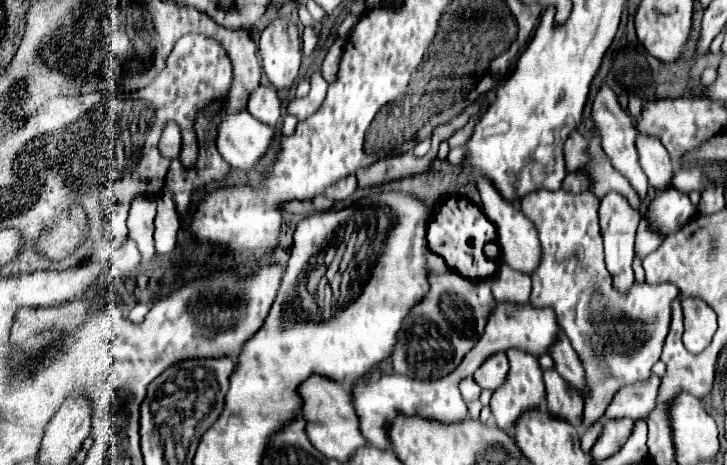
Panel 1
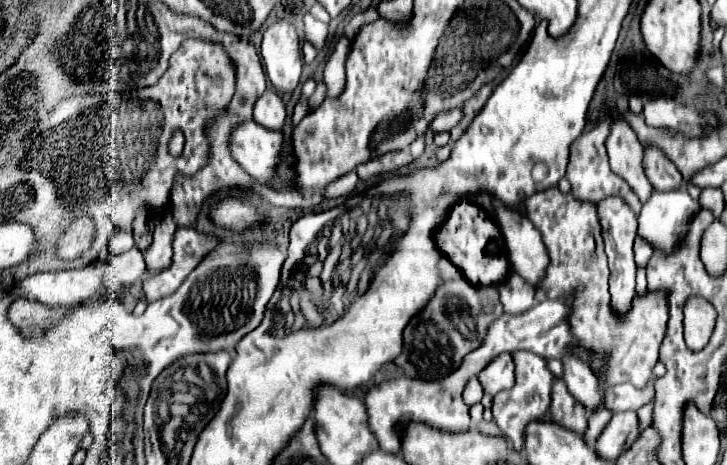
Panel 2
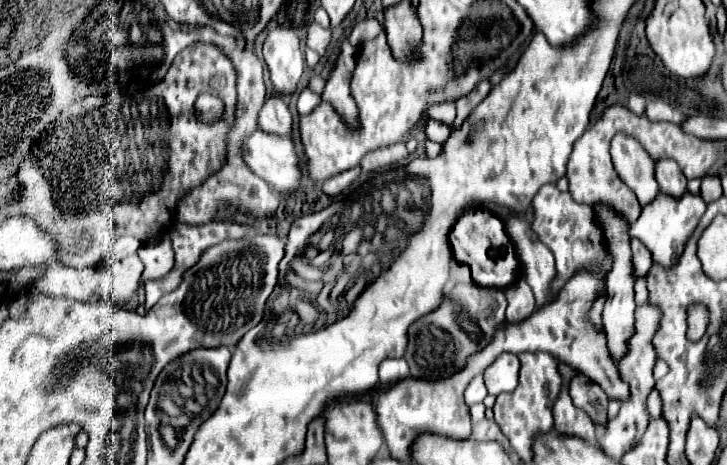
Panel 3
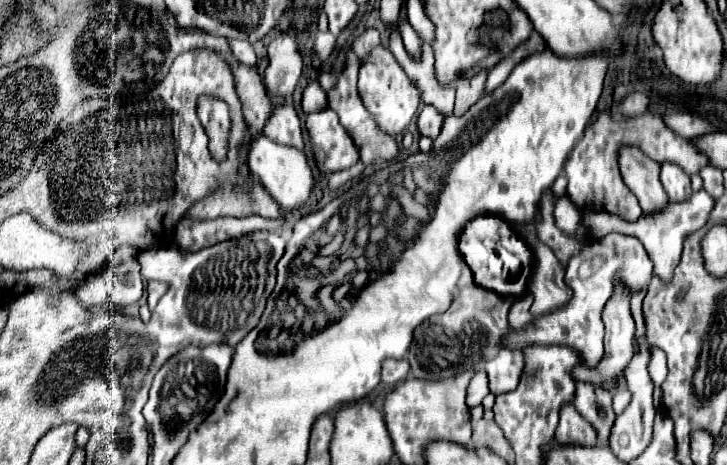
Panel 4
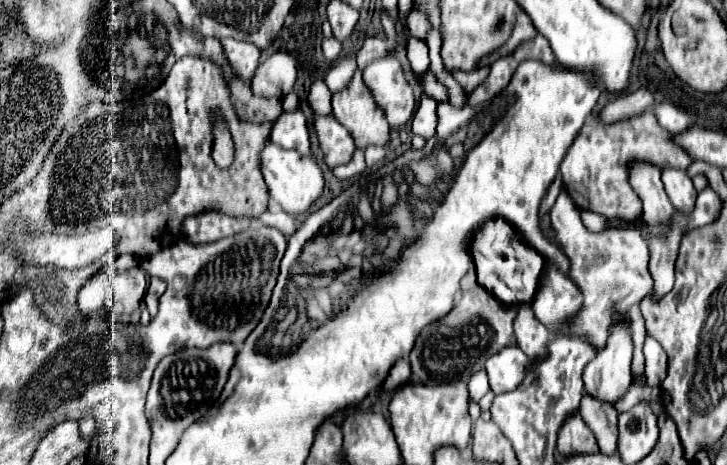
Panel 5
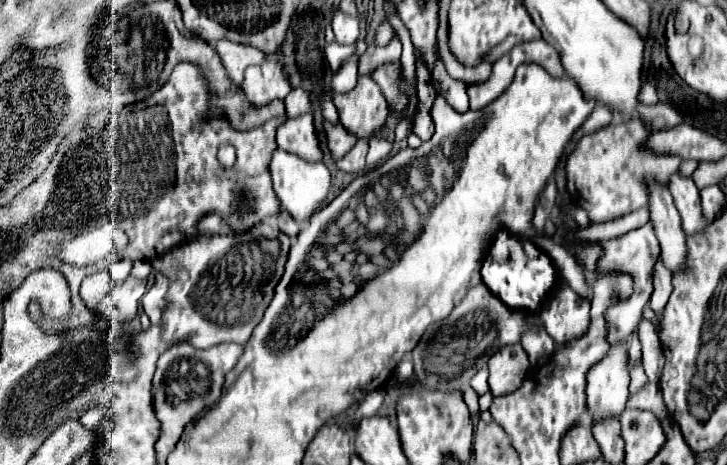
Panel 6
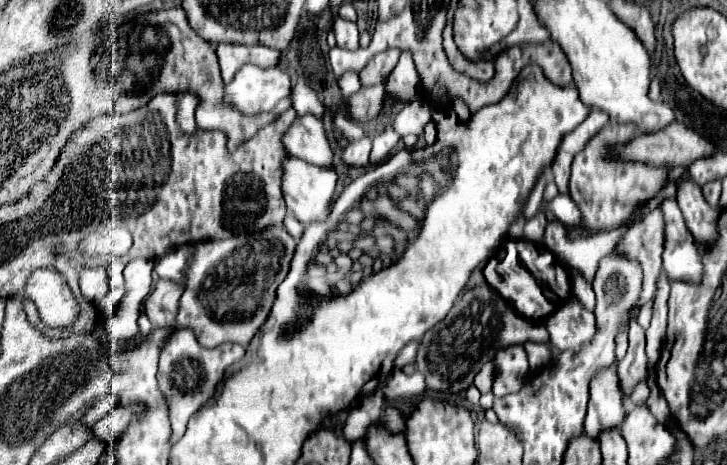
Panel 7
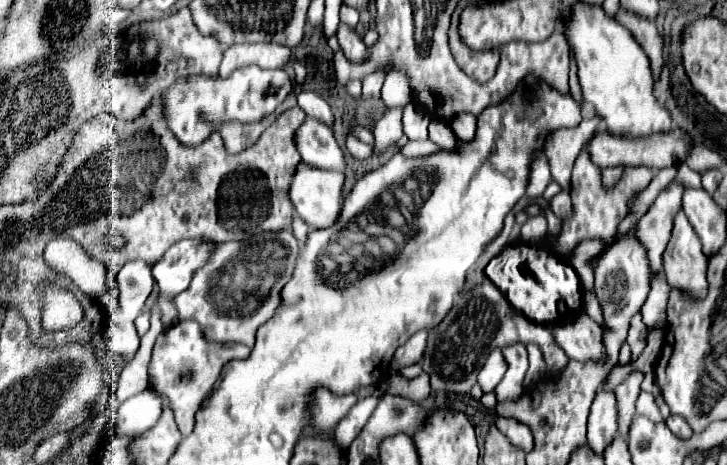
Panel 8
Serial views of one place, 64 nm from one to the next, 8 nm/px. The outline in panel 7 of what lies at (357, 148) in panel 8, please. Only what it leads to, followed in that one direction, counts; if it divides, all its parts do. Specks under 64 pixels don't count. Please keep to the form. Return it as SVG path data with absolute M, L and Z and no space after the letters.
M366 136L358 142L350 142L344 148L344 160L350 166L366 166L368 164L368 156L370 156L370 148L372 148L372 140Z

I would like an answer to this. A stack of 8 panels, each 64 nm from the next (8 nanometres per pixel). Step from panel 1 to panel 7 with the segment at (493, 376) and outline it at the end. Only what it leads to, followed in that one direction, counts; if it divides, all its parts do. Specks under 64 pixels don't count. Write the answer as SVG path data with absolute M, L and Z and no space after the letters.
M520 344L502 348L496 352L494 362L498 370L494 386L492 386L494 396L500 398L506 394L518 392L522 384L526 382L526 374L528 374L528 356L524 348Z

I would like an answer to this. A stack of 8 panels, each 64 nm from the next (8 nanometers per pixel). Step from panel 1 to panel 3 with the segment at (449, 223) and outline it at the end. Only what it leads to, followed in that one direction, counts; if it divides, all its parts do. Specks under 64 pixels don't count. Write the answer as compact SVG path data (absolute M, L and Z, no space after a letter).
M468 210L464 216L460 216L450 232L450 244L456 262L470 266L472 280L478 286L506 288L514 284L514 280L522 278L522 264L518 264L518 256L514 256L514 248L510 248L510 236L506 236L504 222L488 210Z

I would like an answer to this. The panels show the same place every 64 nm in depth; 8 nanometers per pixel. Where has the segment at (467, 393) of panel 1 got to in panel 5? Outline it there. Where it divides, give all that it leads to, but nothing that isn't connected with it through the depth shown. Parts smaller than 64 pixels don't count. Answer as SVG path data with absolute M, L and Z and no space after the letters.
M480 370L480 372L476 372L472 378L470 378L470 382L468 382L468 392L470 392L470 398L474 400L474 402L478 402L486 392L490 390L490 386L488 386L488 376L486 376L486 370Z

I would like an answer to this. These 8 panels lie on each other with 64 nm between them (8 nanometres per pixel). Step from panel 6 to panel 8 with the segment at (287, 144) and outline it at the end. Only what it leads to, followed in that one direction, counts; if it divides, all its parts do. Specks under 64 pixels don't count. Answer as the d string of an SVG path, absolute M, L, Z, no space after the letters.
M306 118L306 122L296 132L296 146L302 162L344 174L344 152L326 124L314 118Z

